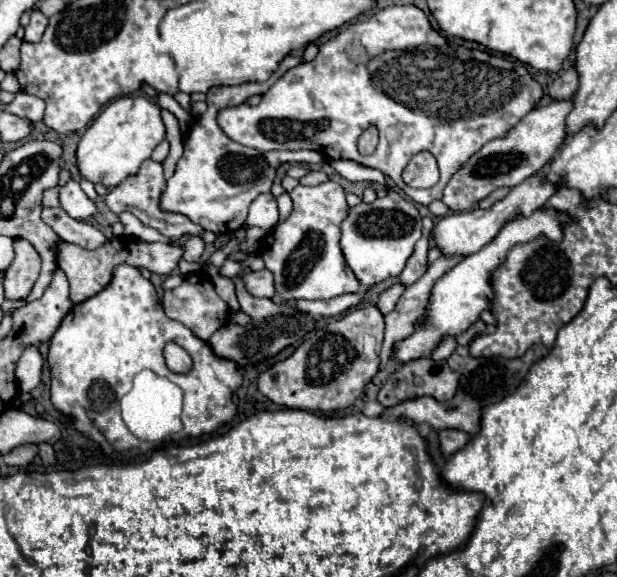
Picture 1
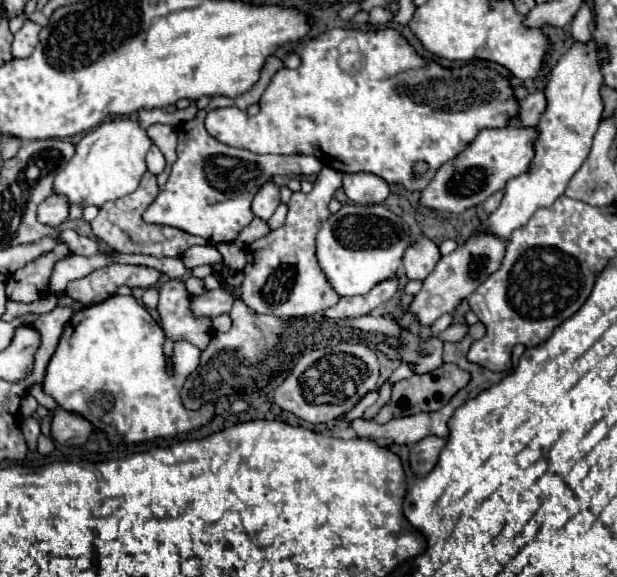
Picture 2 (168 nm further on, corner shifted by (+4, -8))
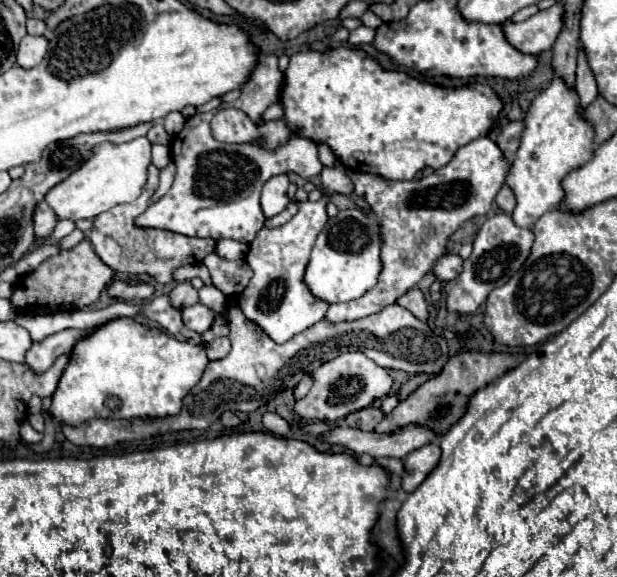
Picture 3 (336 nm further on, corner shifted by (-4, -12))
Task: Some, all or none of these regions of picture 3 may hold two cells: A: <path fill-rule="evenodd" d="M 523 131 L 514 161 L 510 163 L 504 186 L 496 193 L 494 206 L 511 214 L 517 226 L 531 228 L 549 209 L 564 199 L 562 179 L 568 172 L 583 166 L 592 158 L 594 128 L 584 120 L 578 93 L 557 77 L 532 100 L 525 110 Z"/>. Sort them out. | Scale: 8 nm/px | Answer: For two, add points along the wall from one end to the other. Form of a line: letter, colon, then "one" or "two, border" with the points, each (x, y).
A: two, border (505, 182), (515, 195), (516, 200), (511, 213)

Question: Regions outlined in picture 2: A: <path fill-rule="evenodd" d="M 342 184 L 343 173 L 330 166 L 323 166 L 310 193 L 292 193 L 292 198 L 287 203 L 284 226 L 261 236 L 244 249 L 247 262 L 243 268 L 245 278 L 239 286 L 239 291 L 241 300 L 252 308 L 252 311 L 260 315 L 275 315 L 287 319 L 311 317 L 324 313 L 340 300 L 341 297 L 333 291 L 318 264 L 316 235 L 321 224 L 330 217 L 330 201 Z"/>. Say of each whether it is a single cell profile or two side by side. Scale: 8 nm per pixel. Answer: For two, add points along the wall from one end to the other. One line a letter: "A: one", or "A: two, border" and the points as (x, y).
A: one

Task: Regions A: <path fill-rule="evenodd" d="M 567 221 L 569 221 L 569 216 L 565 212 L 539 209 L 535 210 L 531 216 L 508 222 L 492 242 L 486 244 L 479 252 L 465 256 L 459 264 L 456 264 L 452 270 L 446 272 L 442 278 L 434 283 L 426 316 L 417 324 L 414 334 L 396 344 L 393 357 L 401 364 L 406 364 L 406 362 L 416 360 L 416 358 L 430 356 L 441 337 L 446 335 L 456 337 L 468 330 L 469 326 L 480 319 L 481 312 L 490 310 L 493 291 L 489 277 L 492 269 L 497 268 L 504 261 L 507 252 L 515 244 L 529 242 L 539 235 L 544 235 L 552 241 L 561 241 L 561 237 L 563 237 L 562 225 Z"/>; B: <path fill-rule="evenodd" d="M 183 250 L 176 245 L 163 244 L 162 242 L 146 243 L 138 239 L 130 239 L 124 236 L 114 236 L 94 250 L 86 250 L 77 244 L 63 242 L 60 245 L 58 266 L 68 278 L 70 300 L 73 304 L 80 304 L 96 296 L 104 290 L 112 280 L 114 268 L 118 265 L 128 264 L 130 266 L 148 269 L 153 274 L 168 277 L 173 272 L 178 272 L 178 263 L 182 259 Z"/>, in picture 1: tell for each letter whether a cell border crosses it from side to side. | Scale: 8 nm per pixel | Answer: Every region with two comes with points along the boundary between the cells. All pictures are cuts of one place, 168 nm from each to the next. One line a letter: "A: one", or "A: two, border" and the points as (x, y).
A: one
B: one

